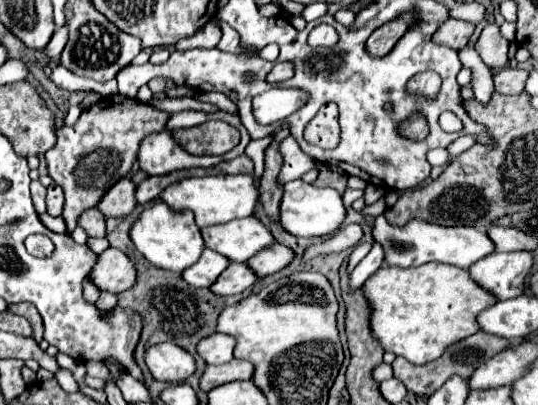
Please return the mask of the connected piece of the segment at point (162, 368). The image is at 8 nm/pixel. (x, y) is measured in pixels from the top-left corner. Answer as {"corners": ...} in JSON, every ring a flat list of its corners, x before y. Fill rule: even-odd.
{"corners":[[173,343,153,345,151,349,147,349,145,365,153,377,167,377,169,381,165,383,181,383,195,371,193,357]]}

